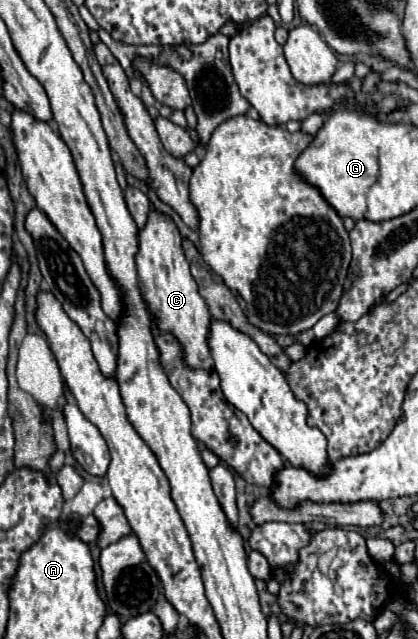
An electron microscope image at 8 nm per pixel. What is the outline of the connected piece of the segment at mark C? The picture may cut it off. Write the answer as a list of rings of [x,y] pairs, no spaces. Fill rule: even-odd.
[[[150,211],[146,225],[138,231],[138,253],[136,253],[136,267],[138,267],[138,281],[148,299],[150,309],[156,315],[158,329],[170,331],[184,347],[184,357],[190,367],[212,369],[212,353],[208,347],[208,331],[210,331],[210,313],[204,299],[198,293],[196,281],[190,275],[190,265],[184,255],[182,235],[172,221],[172,217]]]

